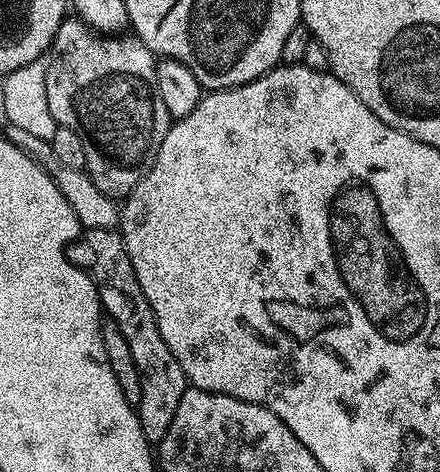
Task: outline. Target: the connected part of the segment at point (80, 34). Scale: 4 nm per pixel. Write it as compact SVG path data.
M67 17L59 25L55 33L53 43L49 46L47 52L47 62L45 63L45 72L47 73L47 106L51 109L51 117L55 117L58 127L75 129L79 133L79 138L83 141L83 149L87 152L87 174L95 181L95 185L104 195L110 195L112 199L121 201L125 196L130 195L135 189L135 185L145 172L155 161L159 149L163 145L163 137L167 137L171 126L171 120L166 107L163 106L163 97L159 97L159 89L155 81L157 72L157 59L147 44L139 38L129 33L118 33L115 35L103 35L99 31L93 30L76 17Z

